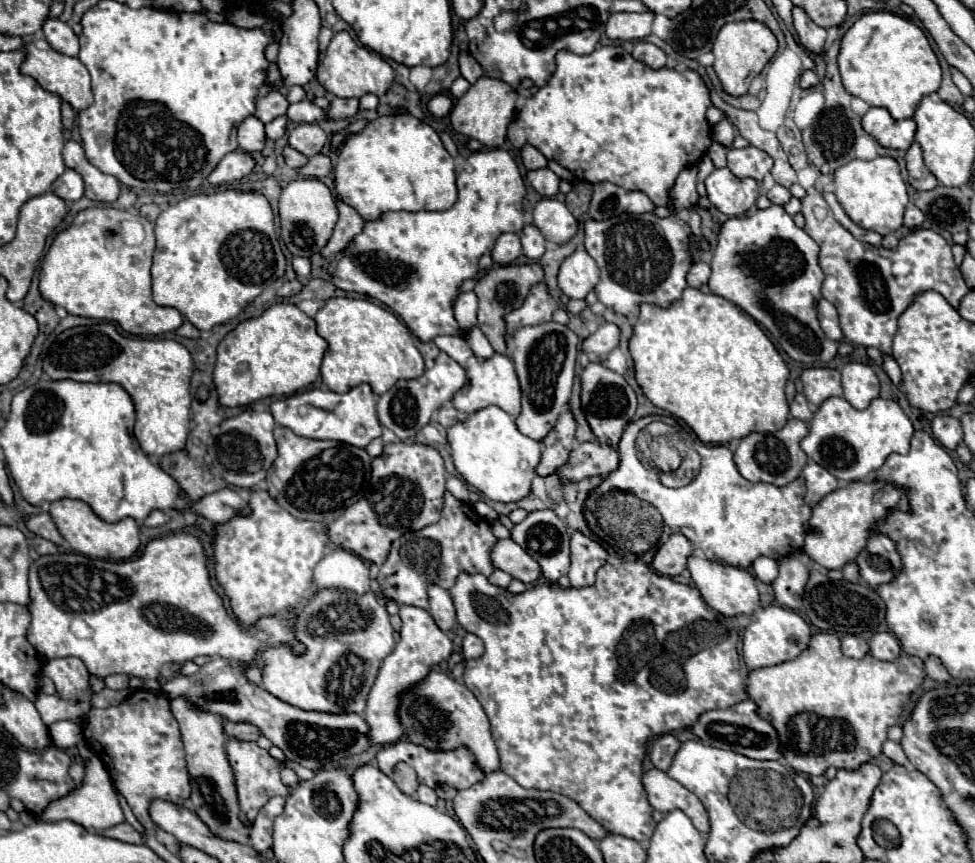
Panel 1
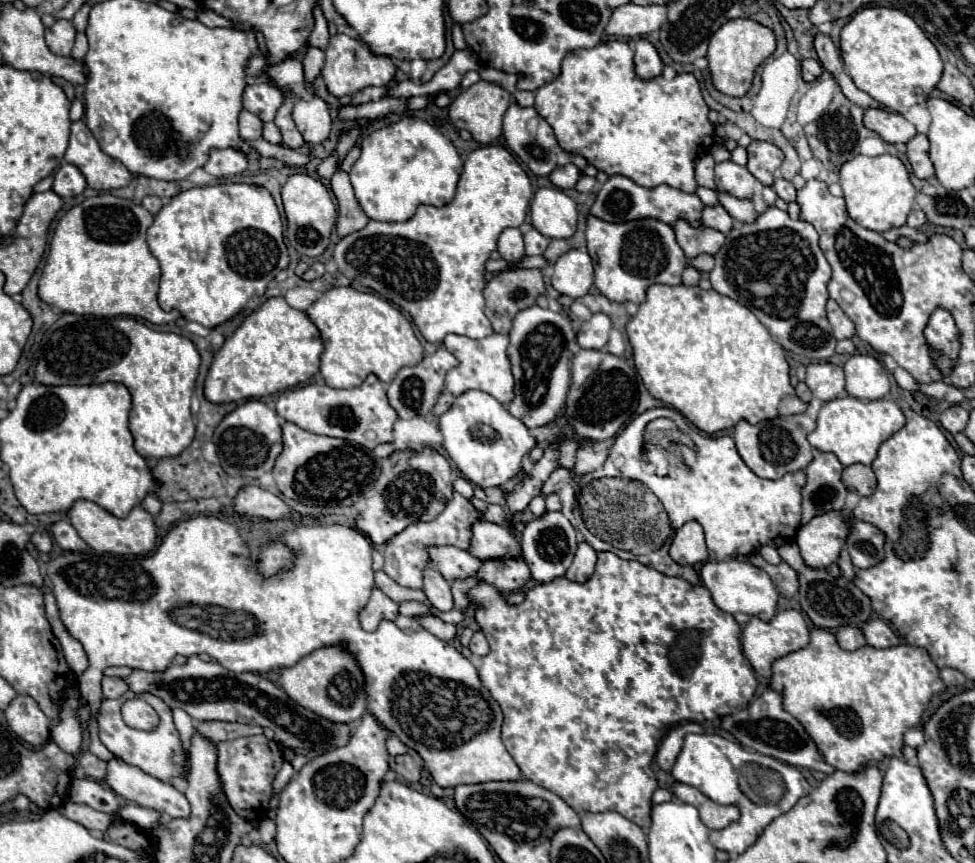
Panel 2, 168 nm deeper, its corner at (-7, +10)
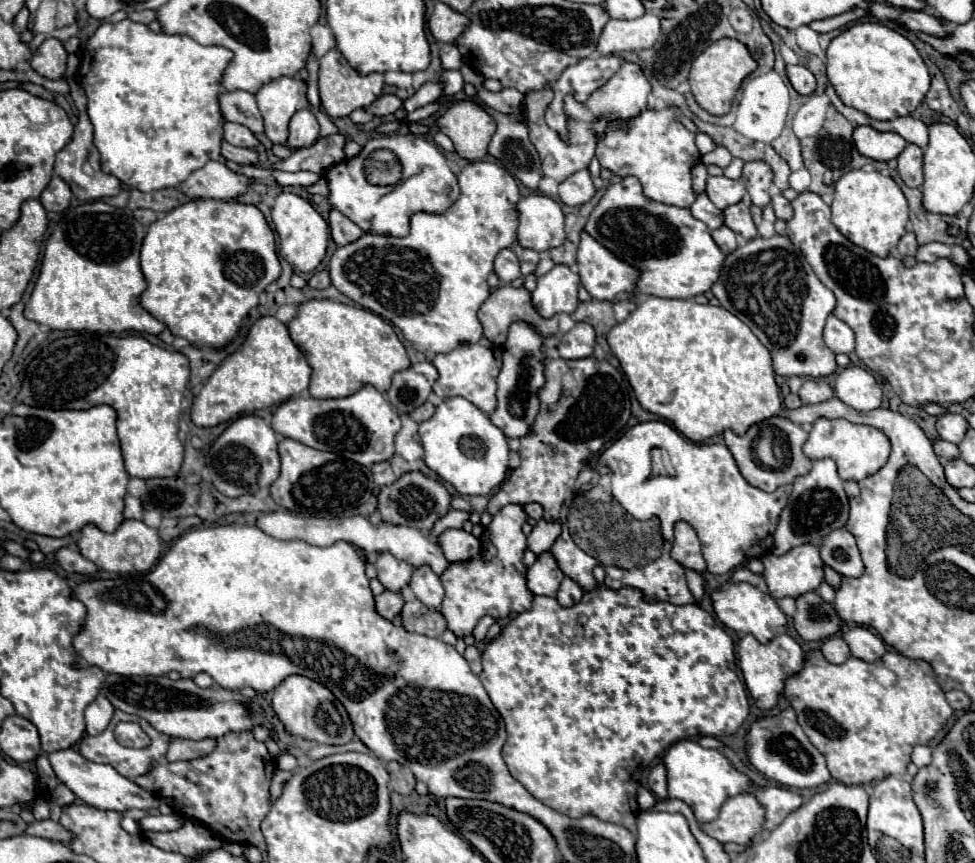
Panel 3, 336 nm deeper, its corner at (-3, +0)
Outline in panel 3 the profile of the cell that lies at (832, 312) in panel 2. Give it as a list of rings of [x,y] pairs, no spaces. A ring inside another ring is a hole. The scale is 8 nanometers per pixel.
[[[829,315],[827,325],[823,329],[823,341],[833,353],[851,353],[855,349],[855,335],[849,325],[839,321],[837,317]]]

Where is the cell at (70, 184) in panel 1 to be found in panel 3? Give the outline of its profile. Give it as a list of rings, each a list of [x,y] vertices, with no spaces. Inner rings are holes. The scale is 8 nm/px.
[[[53,177],[51,183],[45,187],[45,191],[41,193],[39,201],[43,203],[43,207],[47,211],[57,211],[59,213],[59,211],[65,211],[69,207],[71,197],[73,197],[73,193],[71,193],[69,185],[61,177]]]

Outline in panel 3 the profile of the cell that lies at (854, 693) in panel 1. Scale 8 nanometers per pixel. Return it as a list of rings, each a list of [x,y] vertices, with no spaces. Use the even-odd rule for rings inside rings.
[[[821,649],[809,651],[803,669],[789,675],[783,689],[785,699],[795,709],[797,723],[803,727],[809,741],[825,755],[831,777],[845,785],[863,785],[871,781],[881,781],[887,775],[905,775],[907,763],[911,761],[911,751],[915,745],[927,745],[943,723],[953,715],[953,709],[945,701],[943,689],[935,681],[935,673],[927,661],[909,659],[897,651],[887,651],[877,663],[865,663],[857,657],[849,657],[841,665],[829,663]],[[875,667],[885,667],[897,675],[891,687],[883,687],[873,671]]]

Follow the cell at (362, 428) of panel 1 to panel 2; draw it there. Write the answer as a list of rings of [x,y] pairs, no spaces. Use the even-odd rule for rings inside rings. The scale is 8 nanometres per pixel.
[[[369,375],[359,387],[353,389],[333,389],[325,383],[287,389],[277,399],[277,413],[285,421],[291,421],[305,431],[339,437],[351,443],[359,443],[367,449],[375,449],[381,443],[391,443],[393,423],[397,421],[397,413],[389,405],[385,387],[375,375]]]

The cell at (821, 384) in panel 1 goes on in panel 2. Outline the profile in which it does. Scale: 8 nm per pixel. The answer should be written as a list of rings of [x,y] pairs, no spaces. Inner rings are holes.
[[[811,363],[807,365],[805,383],[813,397],[821,401],[831,401],[845,395],[845,375],[843,369],[833,363]]]

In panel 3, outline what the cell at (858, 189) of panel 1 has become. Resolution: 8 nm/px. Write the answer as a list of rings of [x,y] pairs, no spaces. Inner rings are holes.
[[[849,171],[835,183],[835,199],[831,205],[833,225],[855,245],[873,251],[875,255],[887,257],[893,247],[897,247],[901,235],[905,233],[909,221],[909,205],[893,181],[891,175],[881,171]]]

